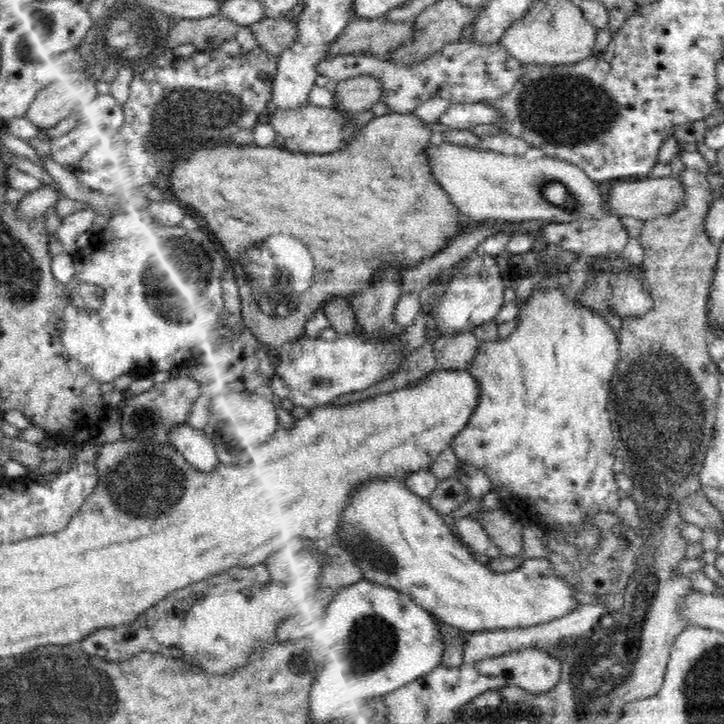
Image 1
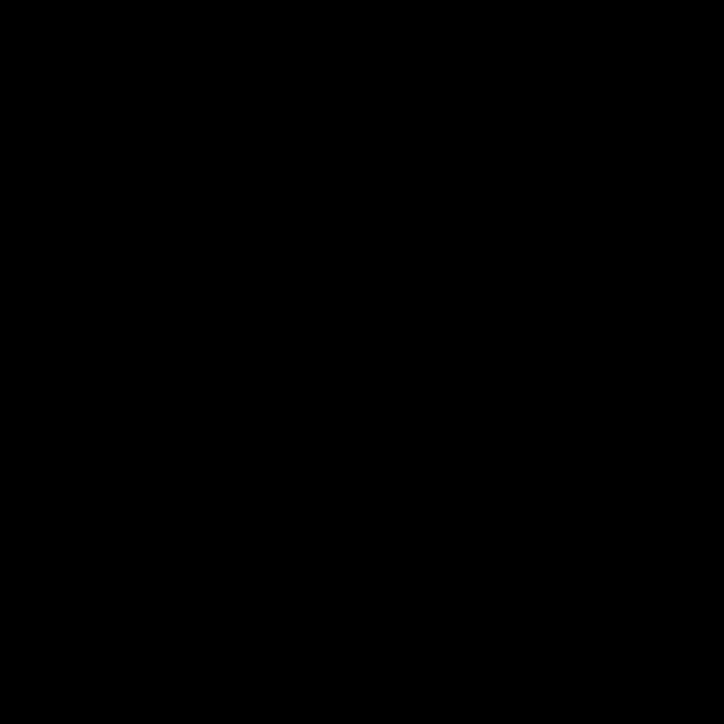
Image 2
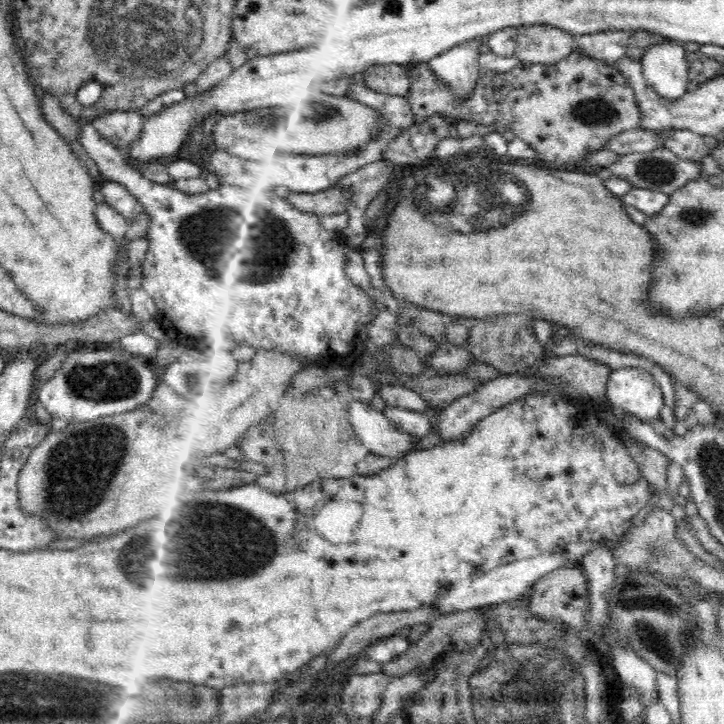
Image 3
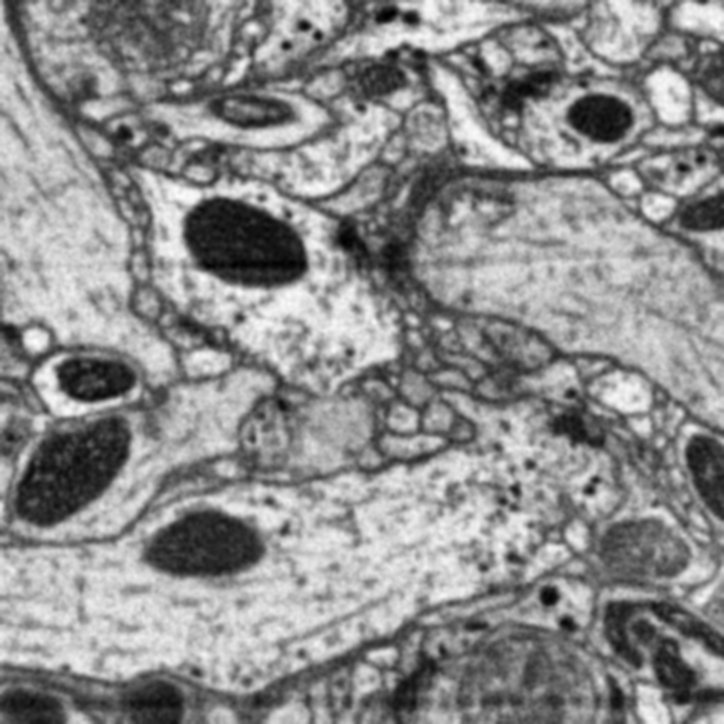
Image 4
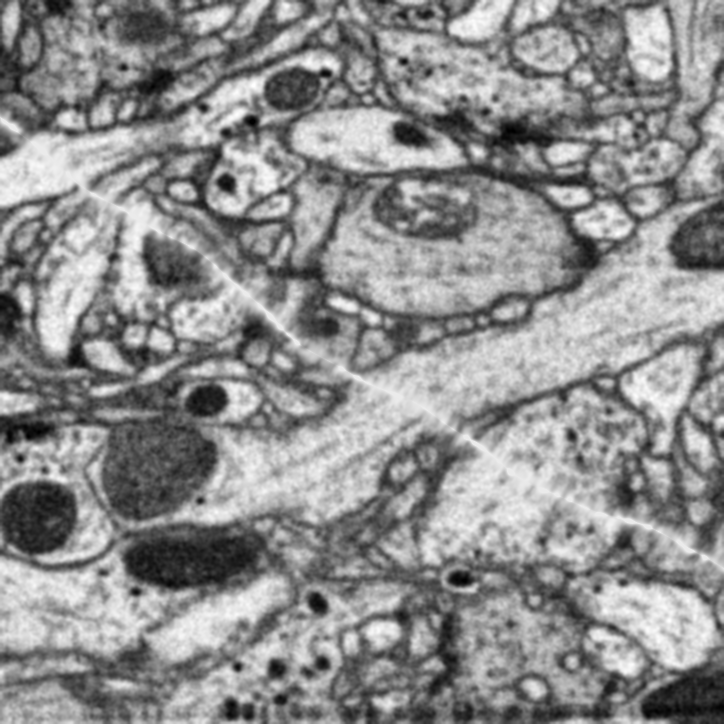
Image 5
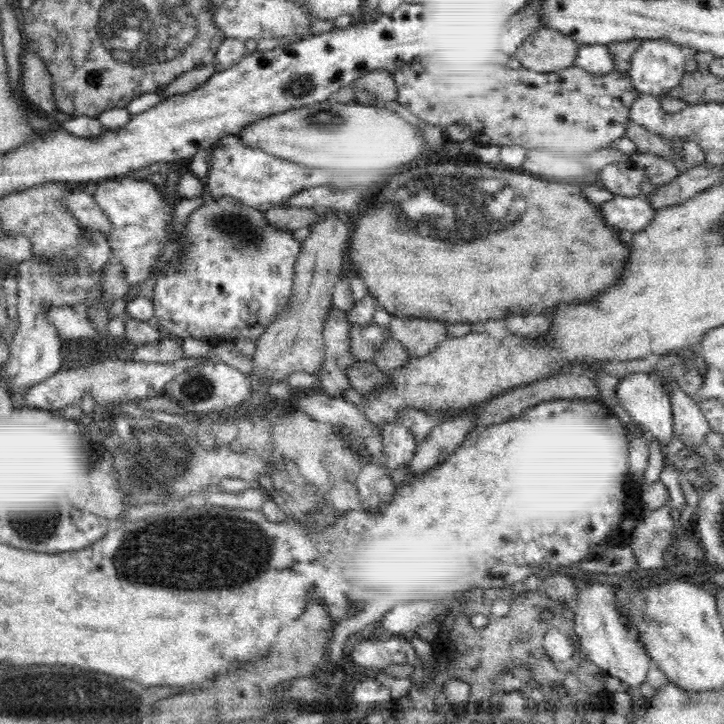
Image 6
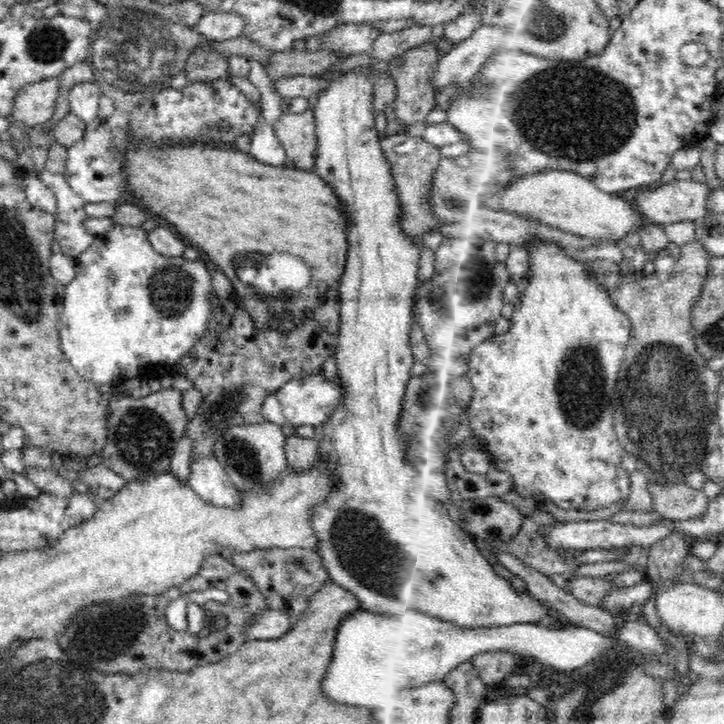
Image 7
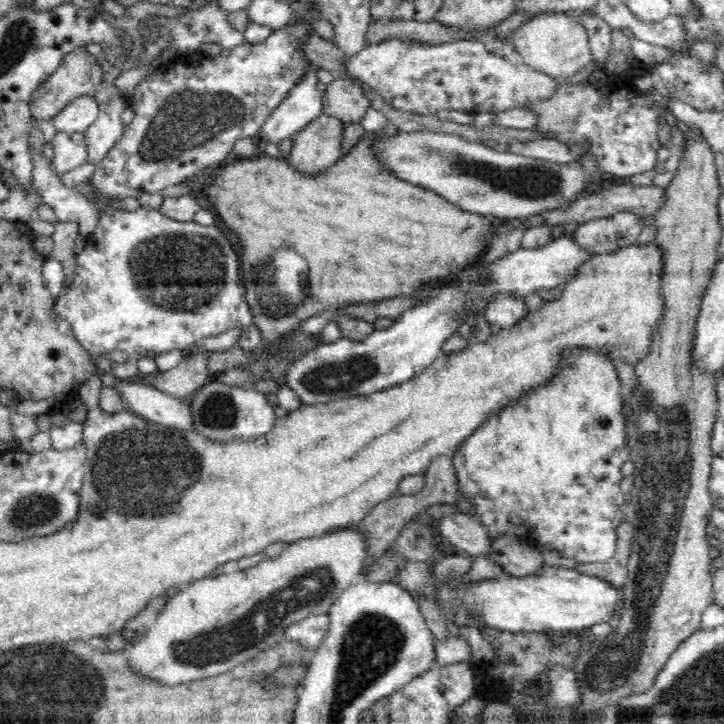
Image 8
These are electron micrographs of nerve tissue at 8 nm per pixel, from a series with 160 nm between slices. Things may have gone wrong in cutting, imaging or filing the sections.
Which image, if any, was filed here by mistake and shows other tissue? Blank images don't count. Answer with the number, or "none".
none

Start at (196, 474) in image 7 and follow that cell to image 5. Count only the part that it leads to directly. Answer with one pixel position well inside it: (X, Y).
(105, 356)

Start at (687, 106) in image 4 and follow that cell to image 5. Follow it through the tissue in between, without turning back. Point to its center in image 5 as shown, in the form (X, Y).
(650, 46)

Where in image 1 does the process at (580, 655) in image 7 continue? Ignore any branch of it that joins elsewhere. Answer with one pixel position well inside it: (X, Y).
(374, 640)

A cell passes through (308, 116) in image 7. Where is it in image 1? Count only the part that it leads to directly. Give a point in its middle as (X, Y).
(312, 129)

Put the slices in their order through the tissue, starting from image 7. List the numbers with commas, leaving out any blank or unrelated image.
7, 1, 8, 5, 6, 3, 4

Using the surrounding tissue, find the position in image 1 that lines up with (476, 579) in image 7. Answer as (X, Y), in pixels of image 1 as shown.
(470, 580)

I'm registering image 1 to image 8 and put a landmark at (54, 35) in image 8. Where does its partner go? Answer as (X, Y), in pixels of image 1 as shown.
(48, 29)

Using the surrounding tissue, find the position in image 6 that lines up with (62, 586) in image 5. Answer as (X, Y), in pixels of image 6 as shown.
(58, 583)

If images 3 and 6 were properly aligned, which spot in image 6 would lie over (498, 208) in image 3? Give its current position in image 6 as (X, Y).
(496, 214)

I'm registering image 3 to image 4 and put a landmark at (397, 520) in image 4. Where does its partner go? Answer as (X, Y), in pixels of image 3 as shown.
(399, 514)

